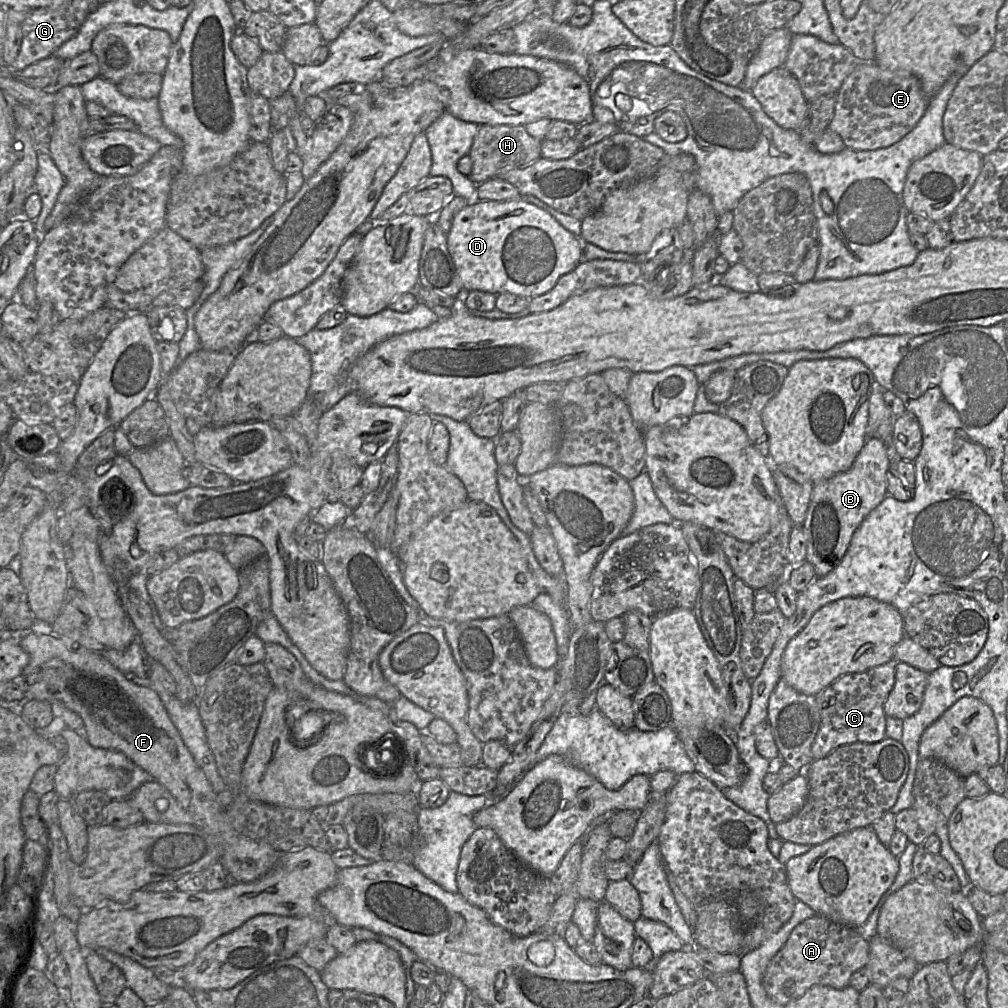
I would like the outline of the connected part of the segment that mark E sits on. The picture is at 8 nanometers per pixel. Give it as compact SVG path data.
M858 61L836 94L834 115L828 129L837 133L845 146L853 150L886 148L917 125L929 100L919 79L909 72L883 69L874 61Z

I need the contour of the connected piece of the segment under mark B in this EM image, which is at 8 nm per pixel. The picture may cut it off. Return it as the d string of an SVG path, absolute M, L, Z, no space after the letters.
M868 437L849 470L814 483L802 527L807 539L806 561L814 566L816 577L825 576L840 563L854 532L888 494L886 472L889 465L884 442Z

